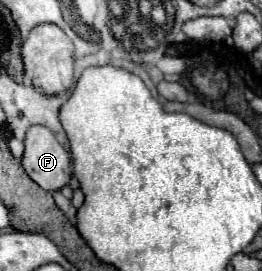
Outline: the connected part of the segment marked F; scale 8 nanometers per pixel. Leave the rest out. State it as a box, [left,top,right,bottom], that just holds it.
[22,125,70,191]

